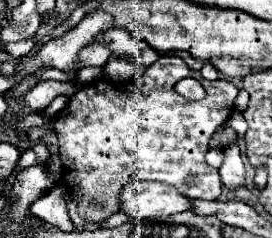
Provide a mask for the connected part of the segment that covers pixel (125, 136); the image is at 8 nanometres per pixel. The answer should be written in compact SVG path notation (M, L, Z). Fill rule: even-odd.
M159 57L147 71L131 81L111 81L111 79L97 79L83 85L65 105L61 113L49 123L43 119L41 113L25 115L17 127L21 131L27 131L31 127L45 127L47 133L41 139L51 151L49 155L49 175L55 179L55 184L65 187L78 186L81 190L79 200L79 213L87 221L103 221L109 215L119 211L119 191L123 185L135 181L135 179L147 179L147 181L165 181L167 185L177 187L187 197L201 197L201 199L217 199L221 195L221 177L215 167L209 167L205 161L205 155L209 151L209 141L213 133L231 117L235 109L235 97L239 89L225 79L207 81L199 71L193 71L187 67L187 63L181 57ZM183 77L197 79L205 91L207 97L203 101L187 101L179 93L175 93L175 83ZM187 175L195 175L193 187L185 187L183 179Z

